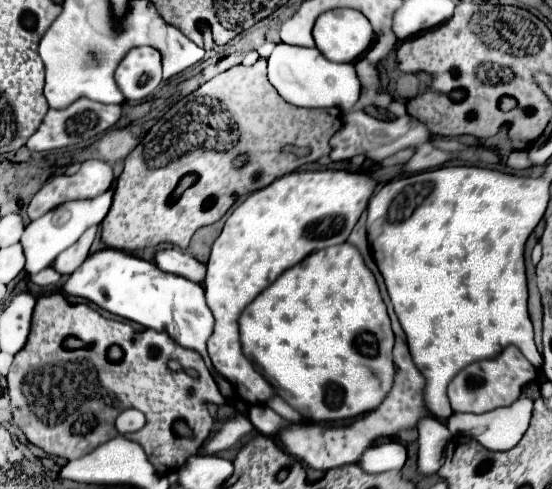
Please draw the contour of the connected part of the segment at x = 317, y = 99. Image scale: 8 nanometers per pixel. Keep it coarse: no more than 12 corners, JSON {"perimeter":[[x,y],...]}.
{"perimeter":[[276,44],[268,80],[302,108],[350,110],[354,64],[318,48]]}

